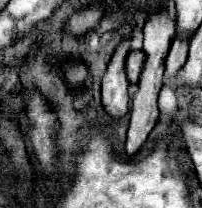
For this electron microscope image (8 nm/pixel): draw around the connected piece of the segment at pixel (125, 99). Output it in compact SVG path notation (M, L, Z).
M125 39L117 45L101 83L103 107L111 117L123 117L129 113L129 95L127 95L127 73L125 73L125 57L131 49L131 39Z

